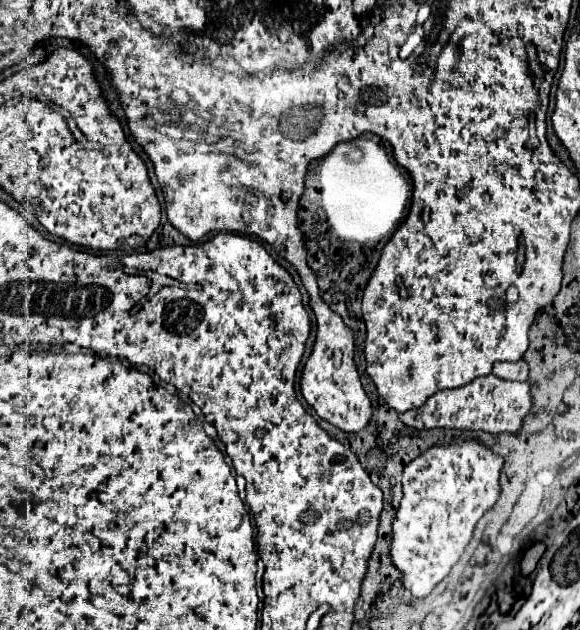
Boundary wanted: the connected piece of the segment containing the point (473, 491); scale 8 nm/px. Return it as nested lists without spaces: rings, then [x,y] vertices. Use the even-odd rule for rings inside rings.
[[[478,440],[450,442],[450,444],[434,444],[410,464],[404,466],[402,472],[402,502],[398,506],[396,518],[392,522],[392,546],[390,546],[390,562],[400,572],[402,586],[414,596],[424,598],[432,592],[432,588],[442,582],[450,568],[460,560],[464,548],[468,546],[476,522],[490,510],[498,496],[500,484],[498,476],[502,470],[504,458],[492,452]]]

